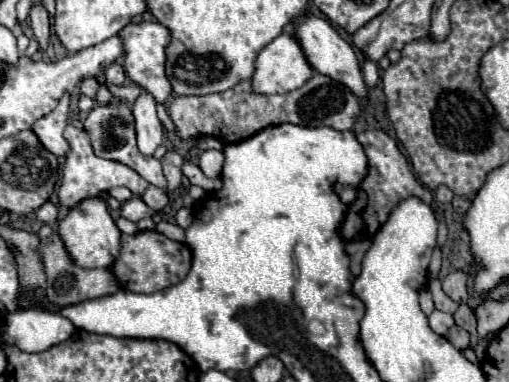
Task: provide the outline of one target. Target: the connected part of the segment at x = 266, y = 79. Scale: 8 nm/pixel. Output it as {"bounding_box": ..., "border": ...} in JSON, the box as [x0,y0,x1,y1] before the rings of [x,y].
{"bounding_box":[251,29,313,95],"border":[[[285,29],[279,37],[275,37],[259,55],[255,61],[255,75],[251,77],[253,83],[253,91],[255,93],[263,93],[263,95],[271,95],[271,93],[287,93],[293,91],[297,87],[301,87],[303,83],[307,83],[313,77],[313,67],[309,65],[299,41],[293,35],[293,29]]]}

